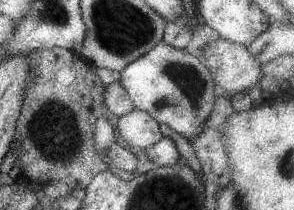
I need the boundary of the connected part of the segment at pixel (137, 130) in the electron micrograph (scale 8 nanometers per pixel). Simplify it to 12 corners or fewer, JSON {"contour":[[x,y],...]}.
{"contour":[[137,109],[118,118],[118,138],[145,151],[163,137],[159,124]]}

